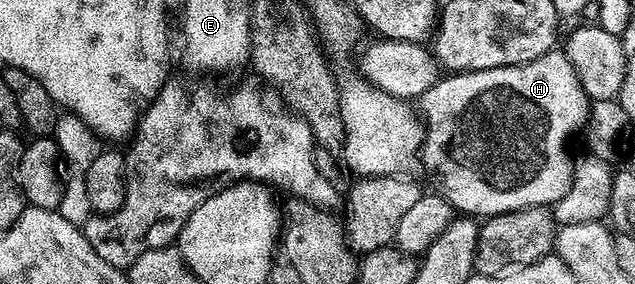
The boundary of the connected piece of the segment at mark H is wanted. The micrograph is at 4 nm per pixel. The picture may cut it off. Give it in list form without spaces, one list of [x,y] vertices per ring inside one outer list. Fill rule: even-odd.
[[[561,50],[543,54],[526,64],[442,75],[435,86],[419,97],[423,117],[420,157],[424,171],[433,172],[441,187],[440,195],[469,218],[555,205],[571,186],[574,157],[569,156],[569,139],[584,129],[590,103],[574,67]]]

